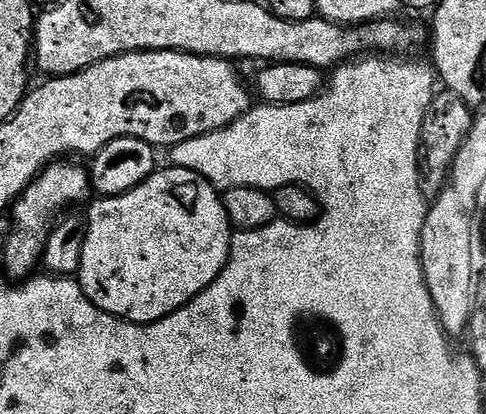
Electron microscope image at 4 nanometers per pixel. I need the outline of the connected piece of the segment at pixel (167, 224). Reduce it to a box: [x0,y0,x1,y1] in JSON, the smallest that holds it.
[78,167,233,325]

